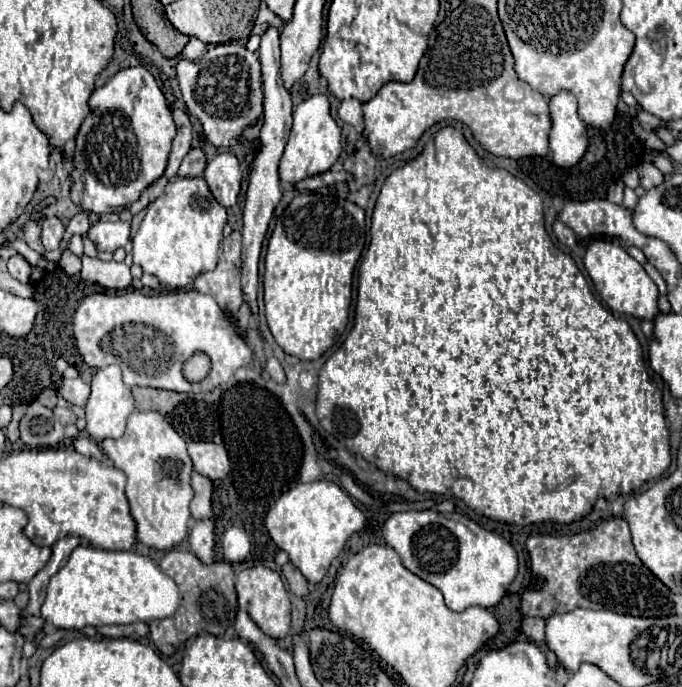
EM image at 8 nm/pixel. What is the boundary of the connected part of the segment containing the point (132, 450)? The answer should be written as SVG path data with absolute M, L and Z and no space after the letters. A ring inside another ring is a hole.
M134 411L128 419L126 433L120 439L104 439L102 449L112 465L128 477L126 497L130 515L136 521L136 545L156 551L180 547L194 523L190 513L190 501L194 499L190 483L192 459L186 441L158 411Z

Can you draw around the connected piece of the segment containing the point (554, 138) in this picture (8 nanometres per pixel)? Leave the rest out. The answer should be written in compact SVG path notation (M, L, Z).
M560 91L550 97L550 119L552 129L548 135L552 161L558 167L576 165L588 147L586 125L576 113L576 97L570 91Z

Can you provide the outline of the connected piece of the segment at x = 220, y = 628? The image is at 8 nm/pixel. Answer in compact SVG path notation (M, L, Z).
M170 551L162 557L160 569L174 577L180 589L180 607L178 613L168 619L158 619L150 623L150 637L162 655L174 655L180 643L198 633L206 631L210 635L222 635L228 625L232 625L234 609L236 609L236 591L234 591L234 567L226 561L216 563L214 567L206 567L200 559L190 551Z

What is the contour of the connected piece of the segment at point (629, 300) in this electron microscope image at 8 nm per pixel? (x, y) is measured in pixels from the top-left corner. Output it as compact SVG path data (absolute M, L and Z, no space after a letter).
M594 239L584 253L584 267L600 293L600 299L616 313L634 315L638 319L654 319L658 313L658 289L646 275L644 267L632 259L616 241Z

